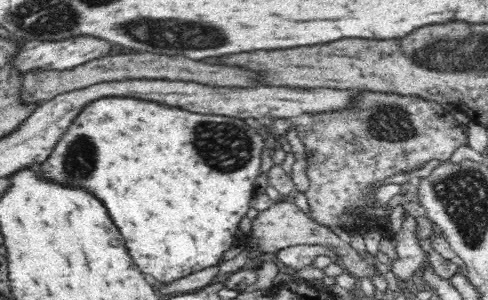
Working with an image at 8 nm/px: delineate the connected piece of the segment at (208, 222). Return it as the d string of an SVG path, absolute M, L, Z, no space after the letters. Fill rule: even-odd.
M108 96L82 108L39 168L49 180L80 184L96 194L120 229L136 266L165 284L222 260L222 253L232 244L234 230L253 201L253 183L260 172L264 147L258 129L240 118L194 114L130 96Z

